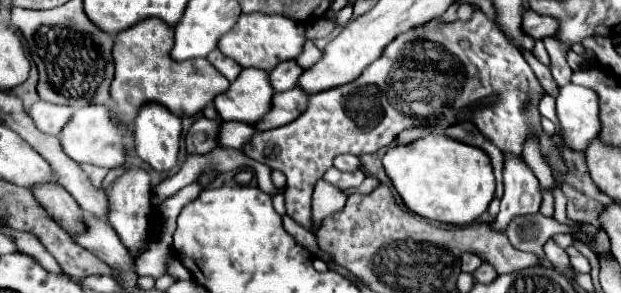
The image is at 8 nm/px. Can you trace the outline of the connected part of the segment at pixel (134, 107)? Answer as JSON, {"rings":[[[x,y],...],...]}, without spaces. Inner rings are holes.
{"rings":[[[152,17],[144,19],[116,35],[114,43],[114,65],[116,75],[110,87],[112,105],[110,113],[118,121],[134,121],[142,103],[156,101],[168,107],[178,117],[194,117],[212,99],[230,87],[230,81],[208,63],[208,59],[174,61],[170,51],[174,45],[174,29],[164,21]]]}

